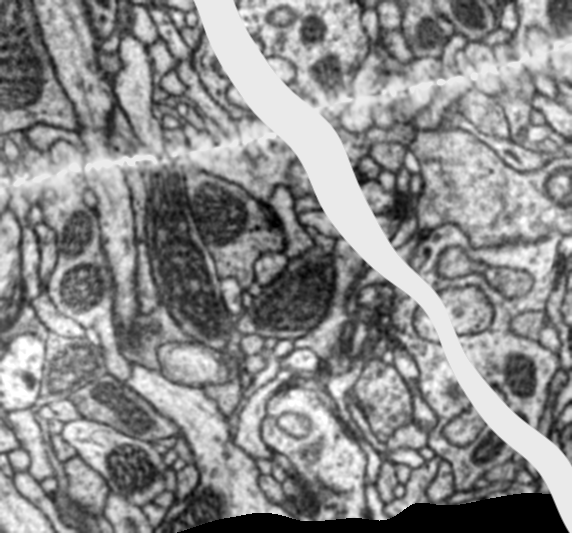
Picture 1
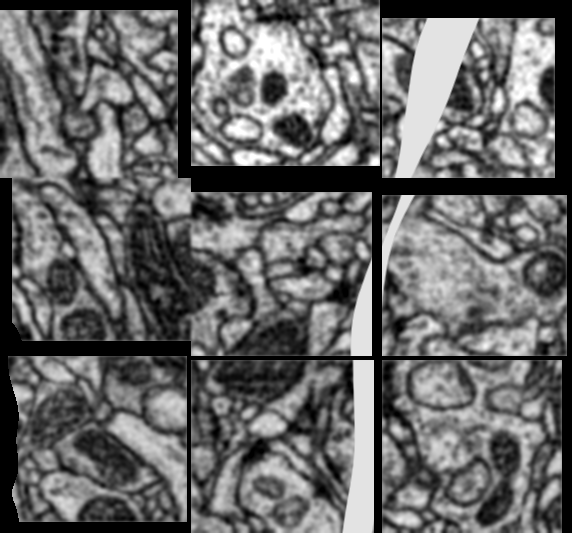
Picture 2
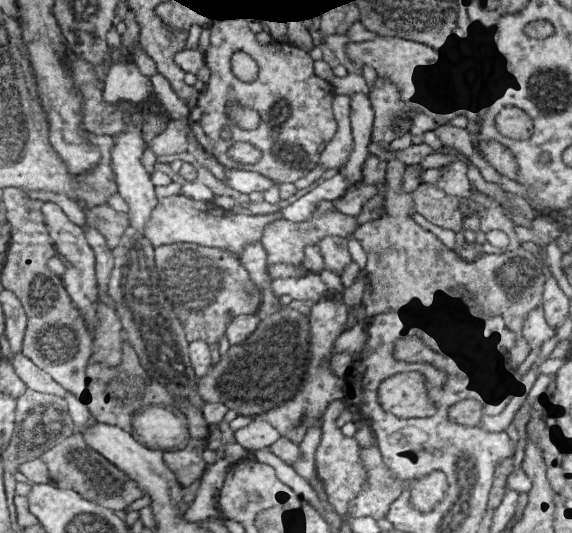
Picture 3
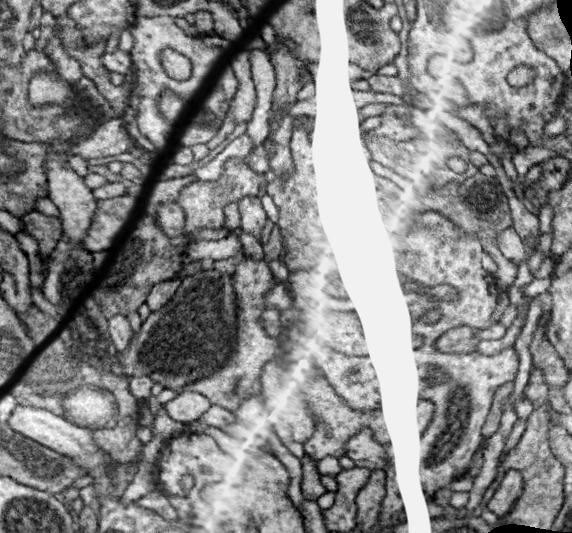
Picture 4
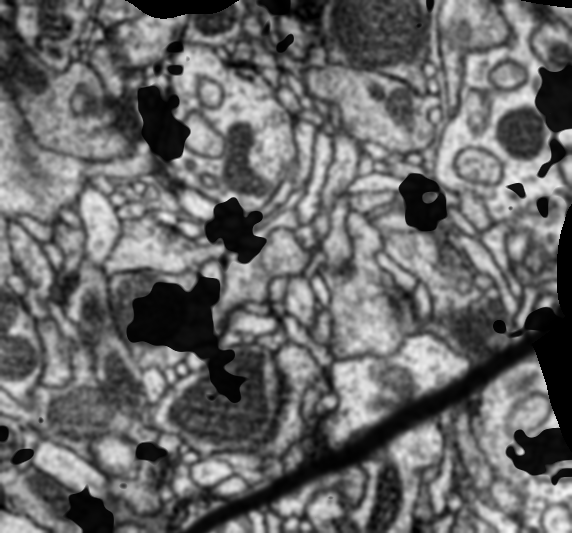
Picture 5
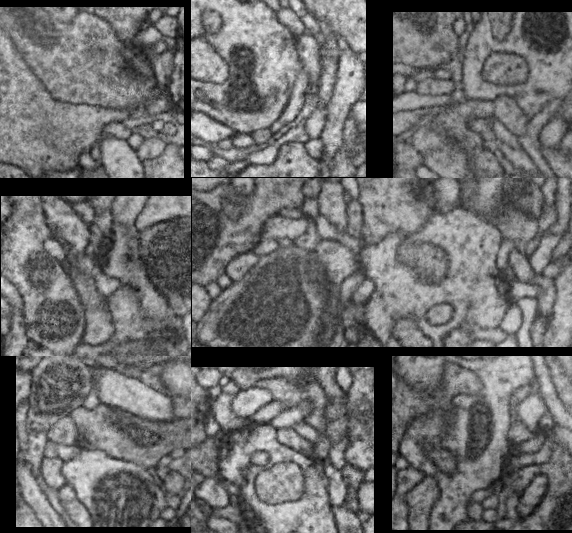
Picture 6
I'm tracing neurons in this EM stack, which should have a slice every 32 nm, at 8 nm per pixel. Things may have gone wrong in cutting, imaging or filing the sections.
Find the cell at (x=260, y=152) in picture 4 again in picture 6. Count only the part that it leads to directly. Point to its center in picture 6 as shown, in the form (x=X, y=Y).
(x=316, y=148)

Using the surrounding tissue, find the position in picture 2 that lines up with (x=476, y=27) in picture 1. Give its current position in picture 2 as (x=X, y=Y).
(x=464, y=111)

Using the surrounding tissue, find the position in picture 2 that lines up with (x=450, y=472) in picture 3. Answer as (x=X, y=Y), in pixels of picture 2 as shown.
(x=490, y=458)

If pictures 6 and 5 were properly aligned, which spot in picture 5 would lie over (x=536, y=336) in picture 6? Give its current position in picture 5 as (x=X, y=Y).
(x=459, y=419)

